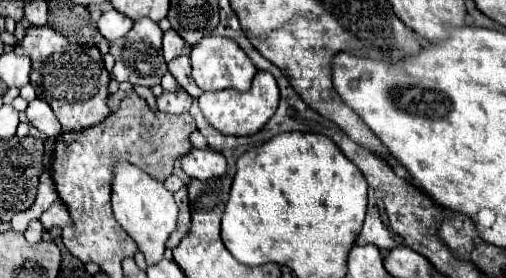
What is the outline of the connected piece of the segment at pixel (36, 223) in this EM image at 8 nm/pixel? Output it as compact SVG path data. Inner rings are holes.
M32 220L32 222L28 224L28 230L24 232L24 236L26 236L26 240L28 240L30 244L36 244L36 242L42 240L42 232L44 232L44 230L46 230L46 228L42 226L40 220Z

